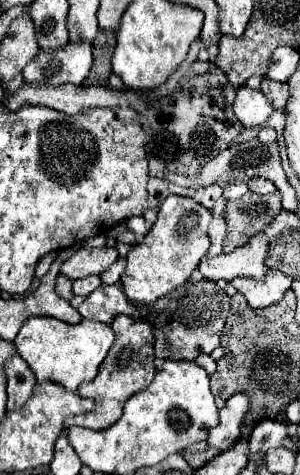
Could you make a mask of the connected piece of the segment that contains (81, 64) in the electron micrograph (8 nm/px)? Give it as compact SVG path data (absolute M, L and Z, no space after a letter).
M66 44L58 50L40 50L38 56L22 70L28 84L60 86L60 84L82 84L92 66L92 44Z

